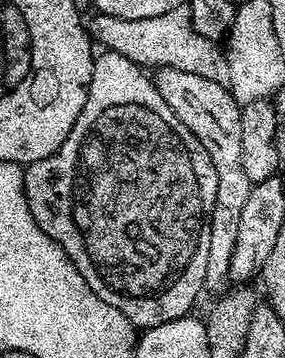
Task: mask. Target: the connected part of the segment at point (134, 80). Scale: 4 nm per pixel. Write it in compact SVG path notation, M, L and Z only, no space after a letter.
M102 49L93 60L87 104L83 104L83 112L79 112L79 120L75 120L67 140L63 140L59 152L38 162L30 162L24 167L25 195L31 208L31 216L35 216L35 224L39 224L39 228L43 228L43 232L47 232L47 236L51 236L51 240L55 240L63 248L63 252L67 252L75 268L79 268L79 276L87 280L91 292L95 292L99 300L111 304L111 308L119 308L119 312L123 312L123 316L127 316L127 320L131 320L138 328L167 324L176 318L186 317L192 311L189 309L196 304L197 297L203 294L207 276L207 252L211 240L211 212L215 208L217 187L215 168L203 144L199 144L187 124L183 124L179 116L175 116L175 112L167 108L167 100L159 96L156 81L144 73L148 74L127 56Z

